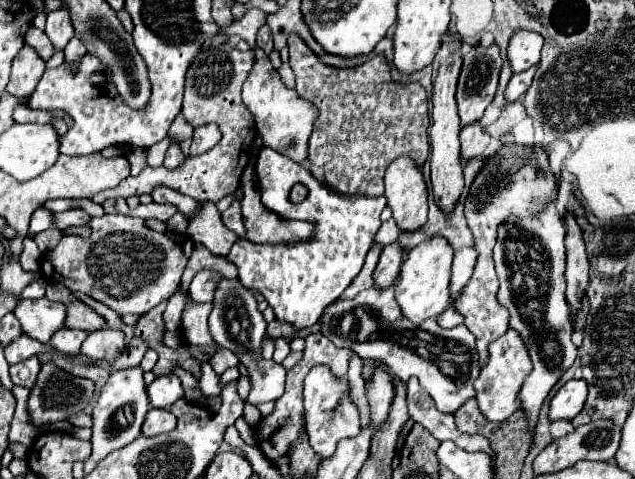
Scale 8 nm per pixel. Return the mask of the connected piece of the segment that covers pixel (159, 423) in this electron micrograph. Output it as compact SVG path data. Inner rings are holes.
M150 409L142 425L142 435L154 437L154 435L170 433L174 427L176 427L176 419L170 409Z

